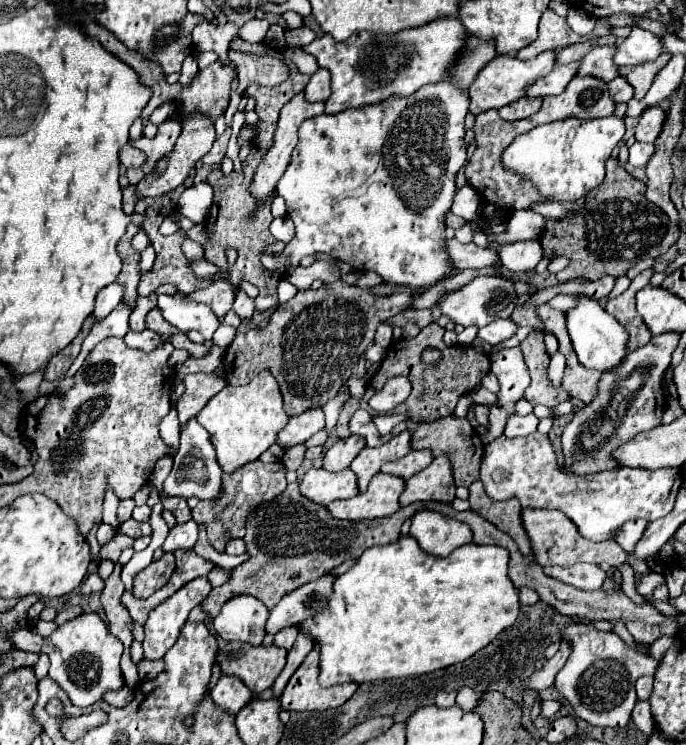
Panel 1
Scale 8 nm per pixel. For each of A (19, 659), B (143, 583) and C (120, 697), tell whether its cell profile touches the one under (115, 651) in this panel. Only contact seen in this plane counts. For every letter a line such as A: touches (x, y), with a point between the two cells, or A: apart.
A: touches (26, 650)
B: apart
C: touches (111, 689)

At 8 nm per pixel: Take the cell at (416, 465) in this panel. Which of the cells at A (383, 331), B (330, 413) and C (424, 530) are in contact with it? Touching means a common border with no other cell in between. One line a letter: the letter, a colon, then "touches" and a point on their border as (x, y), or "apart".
A: apart
B: apart
C: apart

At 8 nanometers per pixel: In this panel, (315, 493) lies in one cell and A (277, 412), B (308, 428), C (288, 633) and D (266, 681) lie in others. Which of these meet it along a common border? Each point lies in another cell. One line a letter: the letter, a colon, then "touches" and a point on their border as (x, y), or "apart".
A: apart
B: apart
C: apart
D: apart

